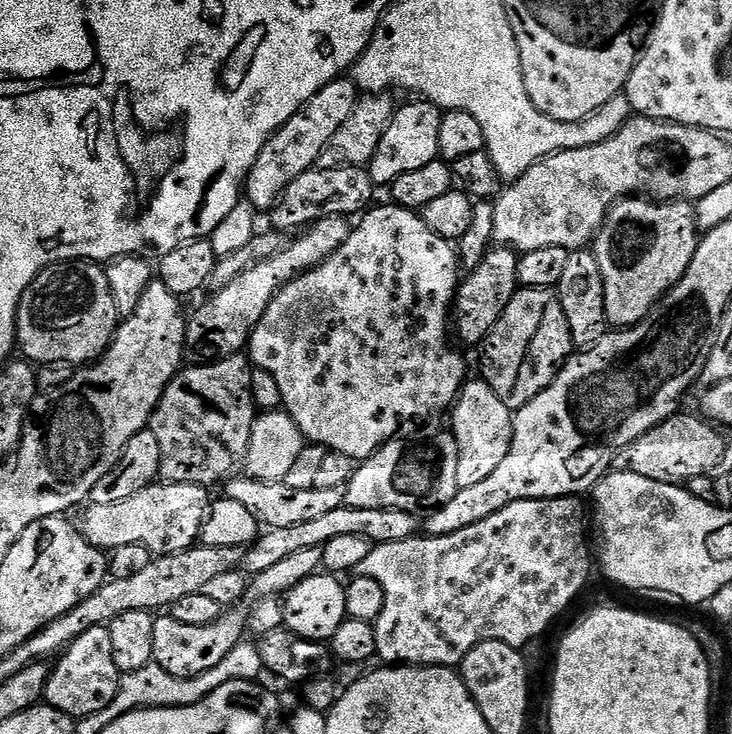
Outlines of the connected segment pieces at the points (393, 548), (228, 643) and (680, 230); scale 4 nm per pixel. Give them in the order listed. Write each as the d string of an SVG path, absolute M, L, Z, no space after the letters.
M559 496L553 500L523 500L514 502L494 514L490 518L482 518L482 522L474 522L474 526L466 526L466 530L458 530L454 534L430 536L417 534L402 542L378 544L372 547L370 554L360 563L359 575L374 578L384 595L382 614L376 619L376 656L384 659L388 666L427 666L430 668L455 669L482 642L506 642L510 646L523 649L524 644L536 640L572 603L576 595L588 584L588 575L594 568L594 552L588 549L588 532L584 529L584 508L581 501L574 496Z
M240 606L227 609L206 626L186 626L186 622L178 622L171 614L157 615L154 619L153 661L174 678L192 679L218 666L230 654L230 650L245 639L247 626L247 611Z
M625 198L616 201L608 209L604 224L590 245L591 252L596 255L598 270L602 270L608 324L613 329L633 328L638 321L646 318L649 310L679 282L682 274L686 274L696 253L697 243L696 209L689 201L657 202L647 198Z

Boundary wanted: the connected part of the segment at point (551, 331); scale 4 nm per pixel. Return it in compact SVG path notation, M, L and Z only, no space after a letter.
M551 288L517 290L478 352L479 375L506 407L515 410L538 398L574 352L570 322L566 322L559 295Z

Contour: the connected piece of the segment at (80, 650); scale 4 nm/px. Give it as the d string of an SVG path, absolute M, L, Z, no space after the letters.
M107 627L86 630L82 638L74 638L70 647L59 653L56 662L51 665L44 687L42 700L47 707L81 718L106 709L118 694L122 673L114 666L114 650L110 647Z

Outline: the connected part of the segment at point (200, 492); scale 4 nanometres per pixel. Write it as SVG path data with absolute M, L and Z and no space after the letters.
M157 482L128 498L118 498L118 502L92 502L78 523L78 531L87 544L101 550L115 550L133 544L156 556L184 552L197 541L204 517L208 514L210 499L204 492L207 491L197 484Z

